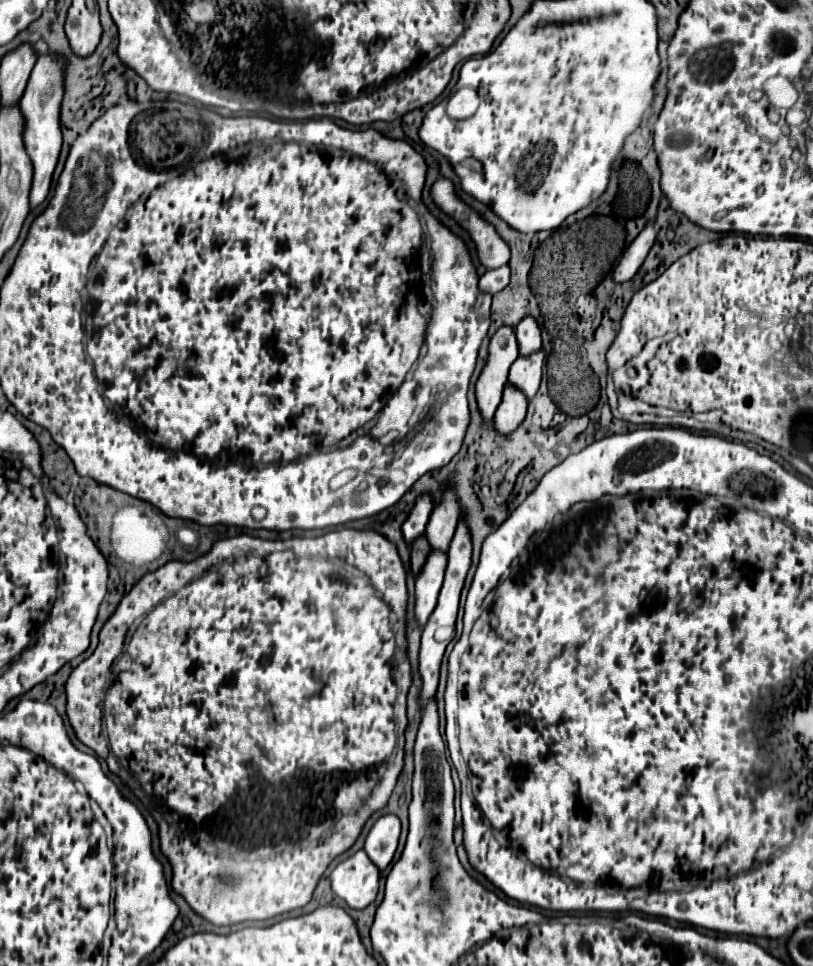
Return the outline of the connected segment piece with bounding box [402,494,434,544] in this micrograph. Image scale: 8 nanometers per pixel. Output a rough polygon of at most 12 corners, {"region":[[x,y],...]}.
{"region":[[432,496],[416,500],[402,526],[404,538],[412,544],[424,534],[432,508]]}

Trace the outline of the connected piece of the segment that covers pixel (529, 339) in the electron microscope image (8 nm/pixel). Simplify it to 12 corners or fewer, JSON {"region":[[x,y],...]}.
{"region":[[524,316],[516,326],[522,356],[542,346],[534,316]]}

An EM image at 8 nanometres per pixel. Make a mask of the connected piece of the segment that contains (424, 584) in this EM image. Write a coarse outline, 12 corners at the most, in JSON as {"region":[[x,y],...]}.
{"region":[[430,550],[416,576],[420,626],[436,608],[446,552]]}

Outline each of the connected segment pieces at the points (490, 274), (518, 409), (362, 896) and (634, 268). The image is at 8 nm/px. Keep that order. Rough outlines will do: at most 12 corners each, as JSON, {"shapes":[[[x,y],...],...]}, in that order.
{"shapes":[[[508,264],[486,270],[480,290],[496,294],[510,282]],[[506,384],[494,416],[500,434],[514,432],[526,416],[528,400]],[[364,850],[334,868],[336,896],[362,910],[376,900],[380,870]],[[656,224],[632,240],[612,272],[618,284],[632,280],[648,256]]]}

